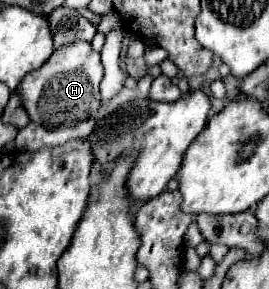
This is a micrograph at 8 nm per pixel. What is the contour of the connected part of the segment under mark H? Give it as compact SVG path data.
M78 41L54 51L52 57L38 71L32 71L30 75L26 75L26 79L22 79L18 91L22 93L24 109L36 125L44 129L66 129L98 111L98 85L102 77L104 67L100 61L100 53L94 51L88 41Z

